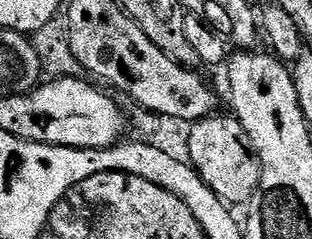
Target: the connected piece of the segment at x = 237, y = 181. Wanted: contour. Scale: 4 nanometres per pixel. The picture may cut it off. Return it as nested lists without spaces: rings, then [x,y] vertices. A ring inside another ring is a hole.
[[[218,116],[208,117],[193,121],[187,128],[187,161],[219,201],[240,204],[246,201],[254,190],[257,191],[259,184],[255,165],[244,155],[239,140],[225,119]]]

